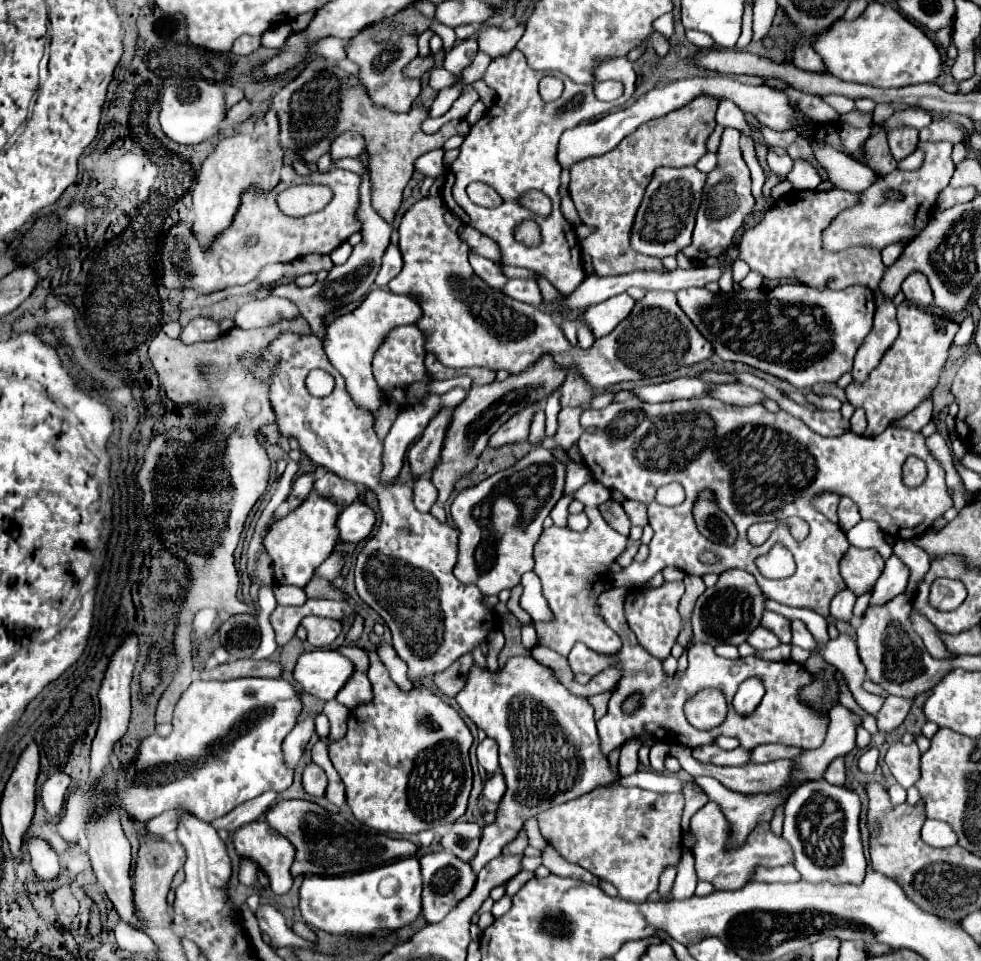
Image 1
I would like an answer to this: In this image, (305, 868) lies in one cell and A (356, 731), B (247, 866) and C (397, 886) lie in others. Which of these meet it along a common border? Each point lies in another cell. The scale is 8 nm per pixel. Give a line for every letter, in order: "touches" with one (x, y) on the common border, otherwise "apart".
A: touches (382, 832)
B: apart
C: touches (360, 871)

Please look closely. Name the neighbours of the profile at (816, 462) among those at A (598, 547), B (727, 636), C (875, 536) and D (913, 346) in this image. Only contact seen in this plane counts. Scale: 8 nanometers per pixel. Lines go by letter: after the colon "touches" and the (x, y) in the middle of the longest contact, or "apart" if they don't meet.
A: touches (602, 484)
B: touches (749, 573)
C: touches (875, 523)
D: touches (879, 434)

